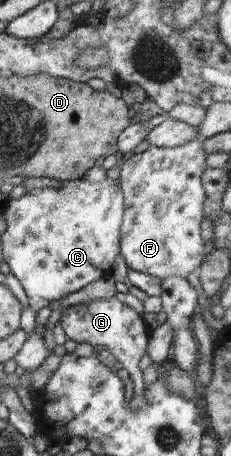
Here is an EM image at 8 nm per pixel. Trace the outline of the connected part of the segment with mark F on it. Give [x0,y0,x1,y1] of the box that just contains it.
[117,138,207,281]

